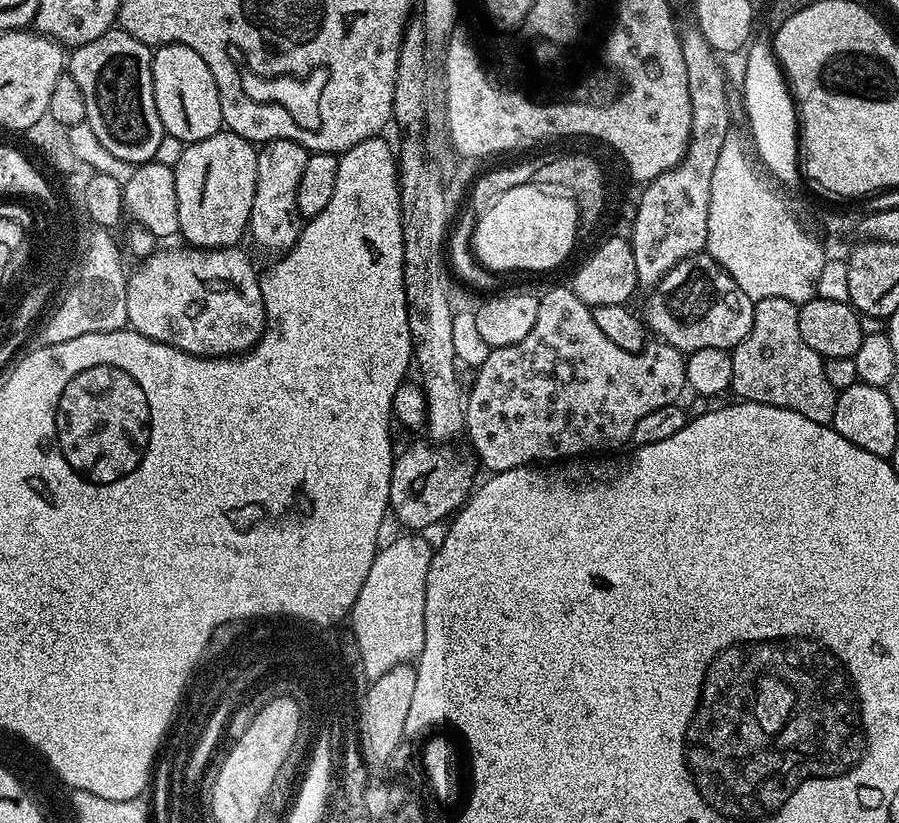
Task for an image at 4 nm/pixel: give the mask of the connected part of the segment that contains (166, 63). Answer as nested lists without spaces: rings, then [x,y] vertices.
[[[162,44],[152,53],[152,81],[154,82],[154,106],[158,106],[158,118],[165,133],[173,141],[187,146],[202,142],[224,128],[222,102],[218,98],[218,86],[210,66],[202,62],[190,46],[181,44]]]

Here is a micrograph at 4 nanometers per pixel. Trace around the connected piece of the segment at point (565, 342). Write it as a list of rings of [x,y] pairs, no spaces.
[[[571,287],[552,288],[539,293],[538,318],[534,318],[530,334],[522,342],[491,349],[486,360],[475,369],[472,389],[466,392],[464,432],[477,458],[492,474],[541,462],[608,454],[623,449],[620,447],[631,441],[638,418],[681,399],[679,396],[686,392],[685,359],[685,353],[663,342],[649,342],[639,353],[614,346],[594,326],[591,311],[586,310]]]

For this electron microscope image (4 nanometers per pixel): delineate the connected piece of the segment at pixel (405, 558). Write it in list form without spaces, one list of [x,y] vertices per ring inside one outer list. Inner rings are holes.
[[[404,534],[391,539],[391,547],[376,561],[372,575],[367,577],[358,594],[356,607],[356,631],[363,648],[364,660],[359,665],[368,675],[369,681],[377,680],[387,674],[394,666],[415,661],[424,645],[424,611],[426,610],[426,574],[434,551],[420,534]]]

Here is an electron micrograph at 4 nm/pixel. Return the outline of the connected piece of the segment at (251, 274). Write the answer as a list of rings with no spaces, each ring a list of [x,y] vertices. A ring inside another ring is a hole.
[[[233,246],[231,248],[168,248],[148,253],[139,261],[136,269],[128,272],[128,284],[124,286],[126,292],[126,314],[131,331],[142,334],[151,340],[157,340],[163,344],[174,346],[183,352],[189,352],[195,356],[230,356],[233,354],[243,354],[249,348],[253,348],[260,341],[260,336],[264,333],[264,303],[262,302],[262,290],[260,289],[261,277],[256,276],[256,268],[252,265],[252,260],[243,252],[243,247]]]

